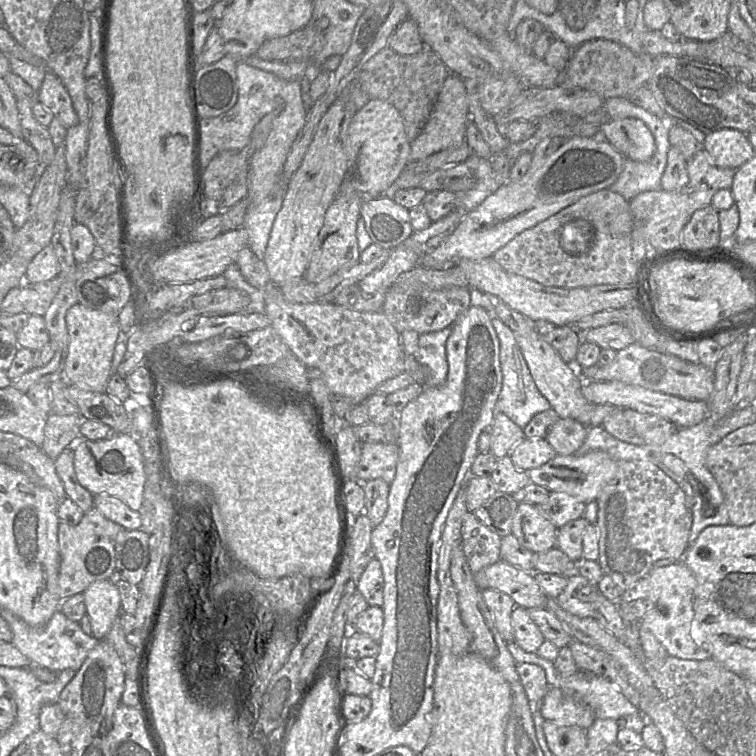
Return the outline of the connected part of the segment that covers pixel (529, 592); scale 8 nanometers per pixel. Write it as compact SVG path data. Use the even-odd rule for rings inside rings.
M502 559L473 574L473 578L481 590L489 588L509 595L515 606L546 608L549 597L538 585L534 574Z

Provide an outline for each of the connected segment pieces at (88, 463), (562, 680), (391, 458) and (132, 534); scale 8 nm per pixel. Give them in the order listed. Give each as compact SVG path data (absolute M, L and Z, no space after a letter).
M111 431L110 438L99 441L80 438L69 447L74 451L77 479L86 490L92 495L108 494L124 502L130 509L140 511L146 475L139 444L132 436Z
M515 641L508 642L507 648L516 664L531 663L542 667L551 687L558 687L566 695L569 695L591 707L595 713L596 719L616 720L622 716L640 714L639 709L633 705L611 681L607 679L591 675L586 672L578 672L571 676L561 676L555 669L552 661L544 659L536 653L528 653L524 651L516 644Z
M363 443L360 461L355 469L355 480L367 482L382 479L391 484L399 460L399 446L388 443Z
M123 530L115 543L116 571L133 585L143 580L149 563L150 536L138 530Z

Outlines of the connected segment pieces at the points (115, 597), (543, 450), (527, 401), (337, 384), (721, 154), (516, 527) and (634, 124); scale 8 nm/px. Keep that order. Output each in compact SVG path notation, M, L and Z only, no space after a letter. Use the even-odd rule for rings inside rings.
M110 580L93 582L83 593L92 636L104 639L120 610L119 591Z
M525 437L510 453L514 466L528 472L549 462L556 456L556 452L546 438Z
M498 317L492 320L492 325L499 339L500 365L503 377L502 389L496 402L496 411L505 414L523 430L536 414L552 407L537 388L512 330Z
M245 247L238 253L235 265L249 284L262 290L265 300L264 313L270 319L270 326L307 368L317 368L322 372L331 394L349 398L353 407L364 403L370 395L375 393L380 384L405 372L406 352L402 346L400 333L381 311L357 312L334 303L299 304L291 302L284 297L279 285L270 280L264 261L259 259L249 247Z
M723 128L706 136L704 150L720 168L737 170L754 155L748 134L732 128Z
M519 503L512 524L512 534L520 544L539 553L556 547L556 528L533 504Z
M607 119L601 126L601 135L624 158L648 161L655 152L654 136L639 119Z

